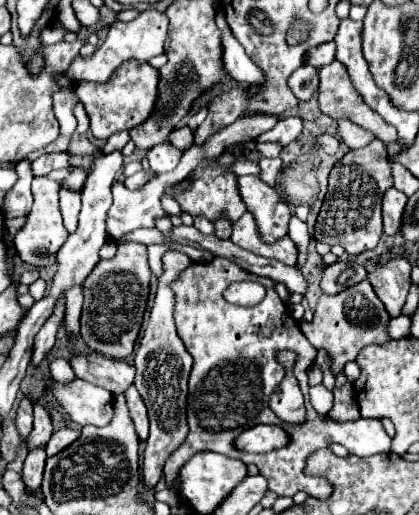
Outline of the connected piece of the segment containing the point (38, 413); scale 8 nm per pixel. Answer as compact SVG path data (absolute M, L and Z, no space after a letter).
M35 404L35 424L33 424L33 432L29 434L29 438L25 440L27 448L29 450L35 450L35 448L41 448L47 444L47 440L51 438L51 432L53 432L53 426L51 426L51 418L47 414L47 410L39 404Z

